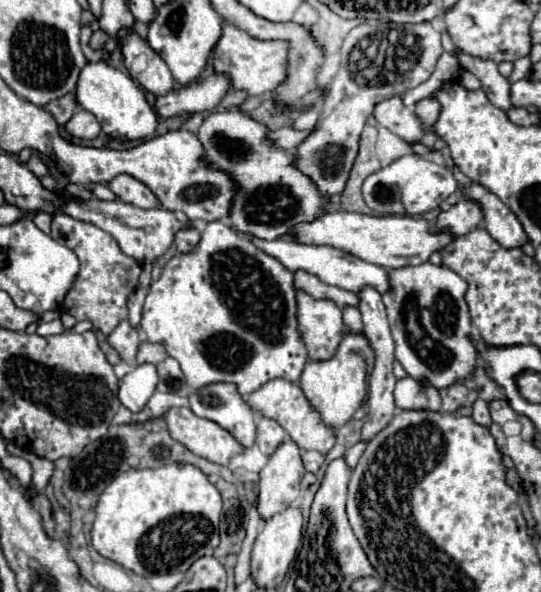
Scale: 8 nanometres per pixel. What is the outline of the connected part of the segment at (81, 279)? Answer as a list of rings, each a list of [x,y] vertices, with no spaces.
[[[67,213],[53,215],[51,237],[57,243],[73,249],[81,261],[81,271],[77,275],[77,281],[63,301],[65,307],[63,311],[73,315],[77,321],[85,321],[85,319],[91,321],[95,329],[109,335],[119,325],[119,321],[127,319],[127,297],[137,287],[141,263],[133,257],[127,257],[107,231],[85,221],[77,221]]]

